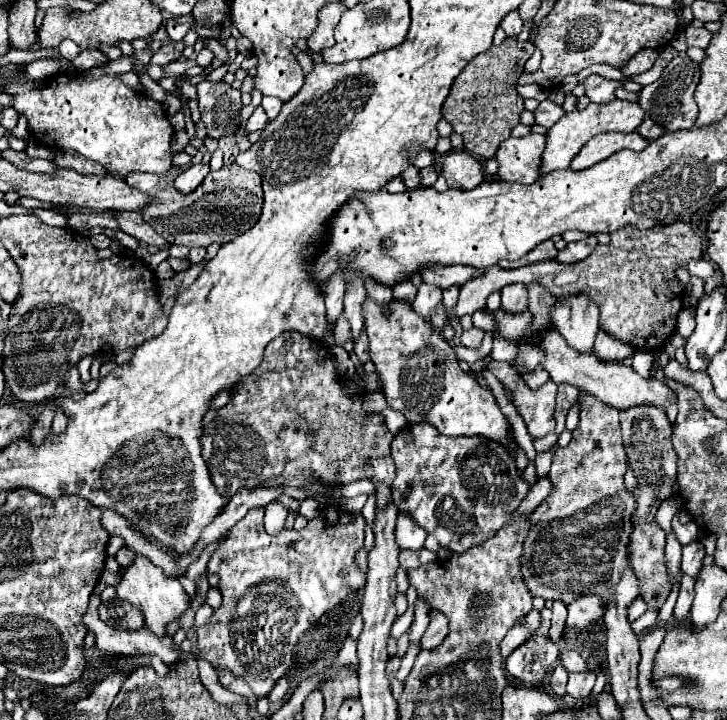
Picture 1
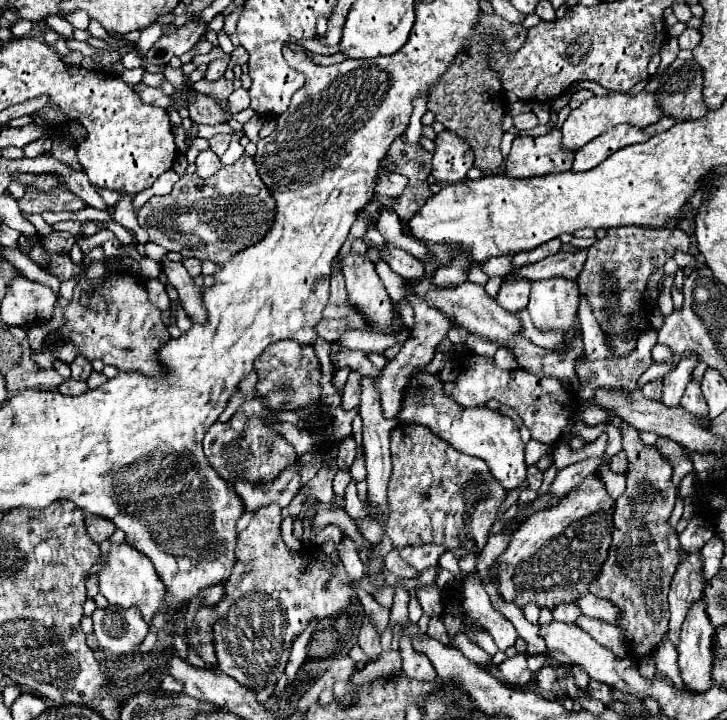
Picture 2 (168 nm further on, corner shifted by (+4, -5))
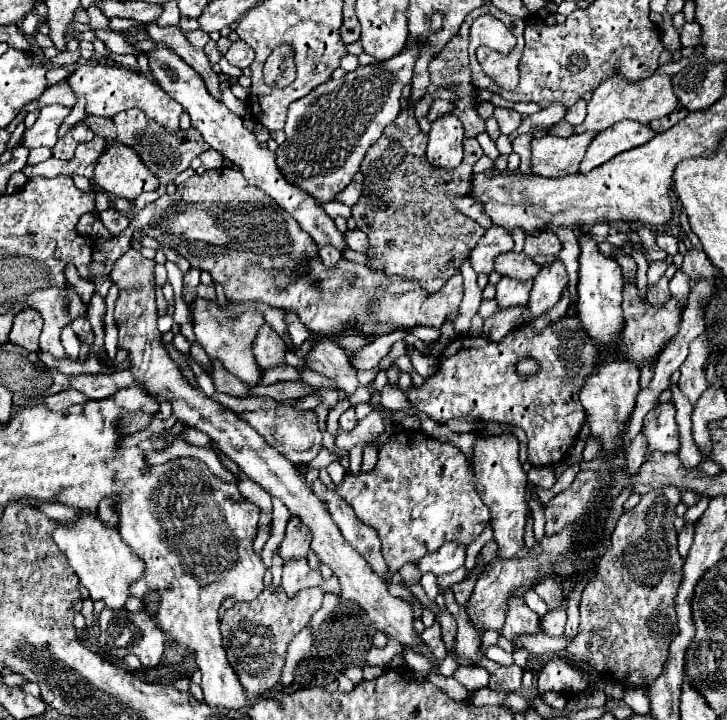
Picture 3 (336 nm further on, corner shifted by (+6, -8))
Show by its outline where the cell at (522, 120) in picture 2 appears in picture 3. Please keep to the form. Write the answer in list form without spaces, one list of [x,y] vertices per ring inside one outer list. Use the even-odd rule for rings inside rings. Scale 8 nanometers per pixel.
[[[495,107],[493,115],[495,115],[503,135],[511,135],[523,123],[523,117],[517,111],[513,111],[513,109],[499,109],[499,107]]]

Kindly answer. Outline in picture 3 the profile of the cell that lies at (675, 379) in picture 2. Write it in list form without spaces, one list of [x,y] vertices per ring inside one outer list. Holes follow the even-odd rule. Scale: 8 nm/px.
[[[659,403],[645,417],[645,437],[649,441],[647,455],[651,451],[675,453],[679,449],[679,431],[675,423],[675,407],[673,403]]]

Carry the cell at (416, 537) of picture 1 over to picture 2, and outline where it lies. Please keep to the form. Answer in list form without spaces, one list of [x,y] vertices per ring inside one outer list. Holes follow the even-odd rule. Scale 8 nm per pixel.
[[[423,546],[423,548],[405,548],[401,550],[401,556],[419,572],[437,566],[439,564],[439,556],[443,556],[447,552],[445,546]]]

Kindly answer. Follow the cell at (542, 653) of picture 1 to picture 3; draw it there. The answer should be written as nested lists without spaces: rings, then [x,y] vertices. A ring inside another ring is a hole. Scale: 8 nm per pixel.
[[[519,665],[499,667],[495,673],[491,673],[489,687],[511,693],[511,691],[517,691],[521,687],[521,677],[523,677],[523,669]]]

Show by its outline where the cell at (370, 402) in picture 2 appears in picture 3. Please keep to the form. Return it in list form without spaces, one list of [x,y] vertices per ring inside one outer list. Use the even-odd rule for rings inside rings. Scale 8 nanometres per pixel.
[[[321,335],[321,337],[323,337],[323,341],[317,343],[307,355],[307,367],[317,371],[319,375],[325,375],[327,379],[335,381],[337,389],[341,393],[345,393],[347,397],[351,397],[359,387],[357,369],[349,363],[347,353],[341,347],[327,341],[325,335]]]

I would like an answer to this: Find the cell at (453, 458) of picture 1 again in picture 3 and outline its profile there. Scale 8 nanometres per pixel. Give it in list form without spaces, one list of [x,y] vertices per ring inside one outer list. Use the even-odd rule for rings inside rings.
[[[401,429],[391,435],[391,439],[379,449],[379,461],[375,469],[369,473],[345,475],[345,481],[339,485],[337,493],[353,507],[359,521],[379,533],[383,557],[389,571],[397,571],[403,563],[417,561],[419,557],[433,553],[445,541],[471,545],[491,519],[491,511],[481,501],[475,489],[475,475],[467,455],[449,441],[435,441],[423,431]]]

